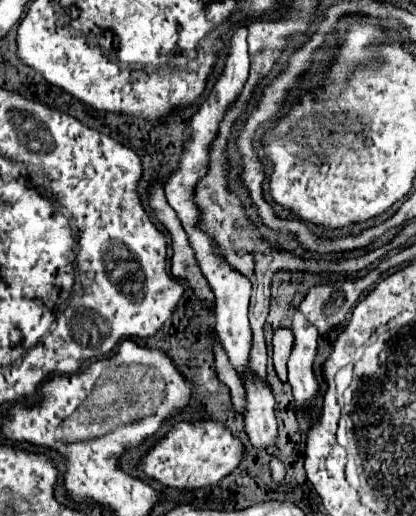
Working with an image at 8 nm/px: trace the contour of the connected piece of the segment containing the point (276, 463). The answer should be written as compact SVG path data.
M271 456L269 466L271 466L271 476L273 476L273 480L275 480L277 484L281 484L281 482L283 482L283 478L285 478L285 466L283 466L283 462L281 462L279 458Z

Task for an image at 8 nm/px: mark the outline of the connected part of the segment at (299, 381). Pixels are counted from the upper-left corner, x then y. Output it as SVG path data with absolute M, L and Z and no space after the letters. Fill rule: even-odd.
M295 310L293 322L291 322L291 332L295 336L295 344L291 350L291 356L287 360L289 368L289 384L293 388L293 396L297 404L309 404L307 400L315 398L319 382L311 370L311 364L315 360L317 352L317 338L319 332L317 328L301 314L301 310Z

